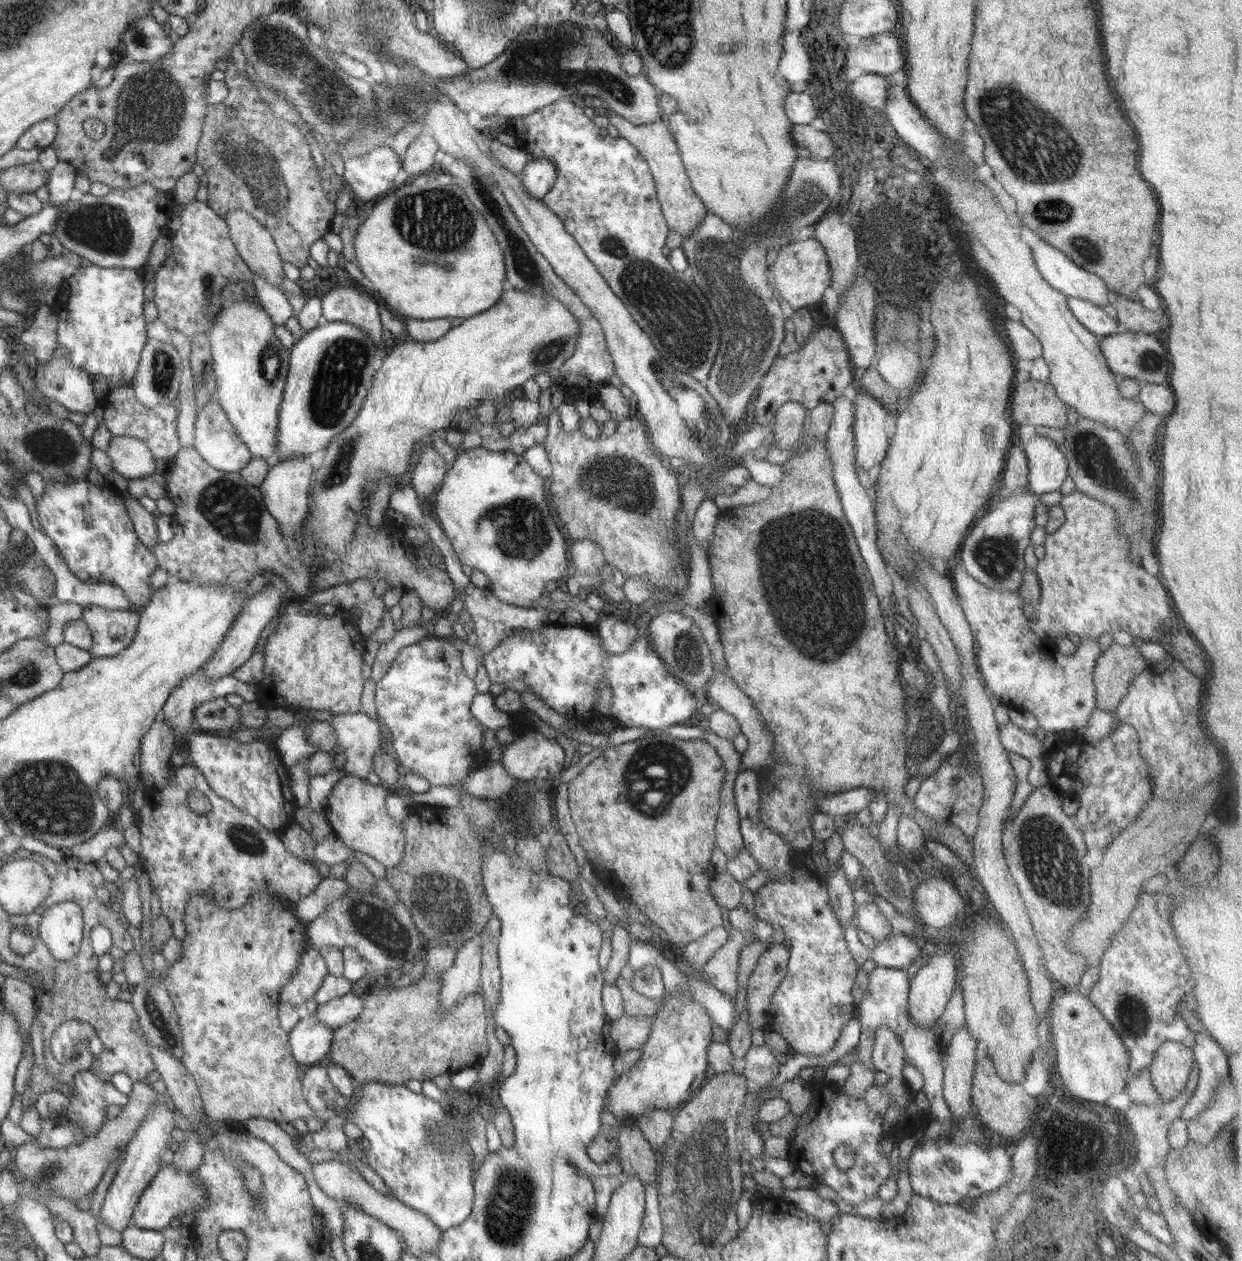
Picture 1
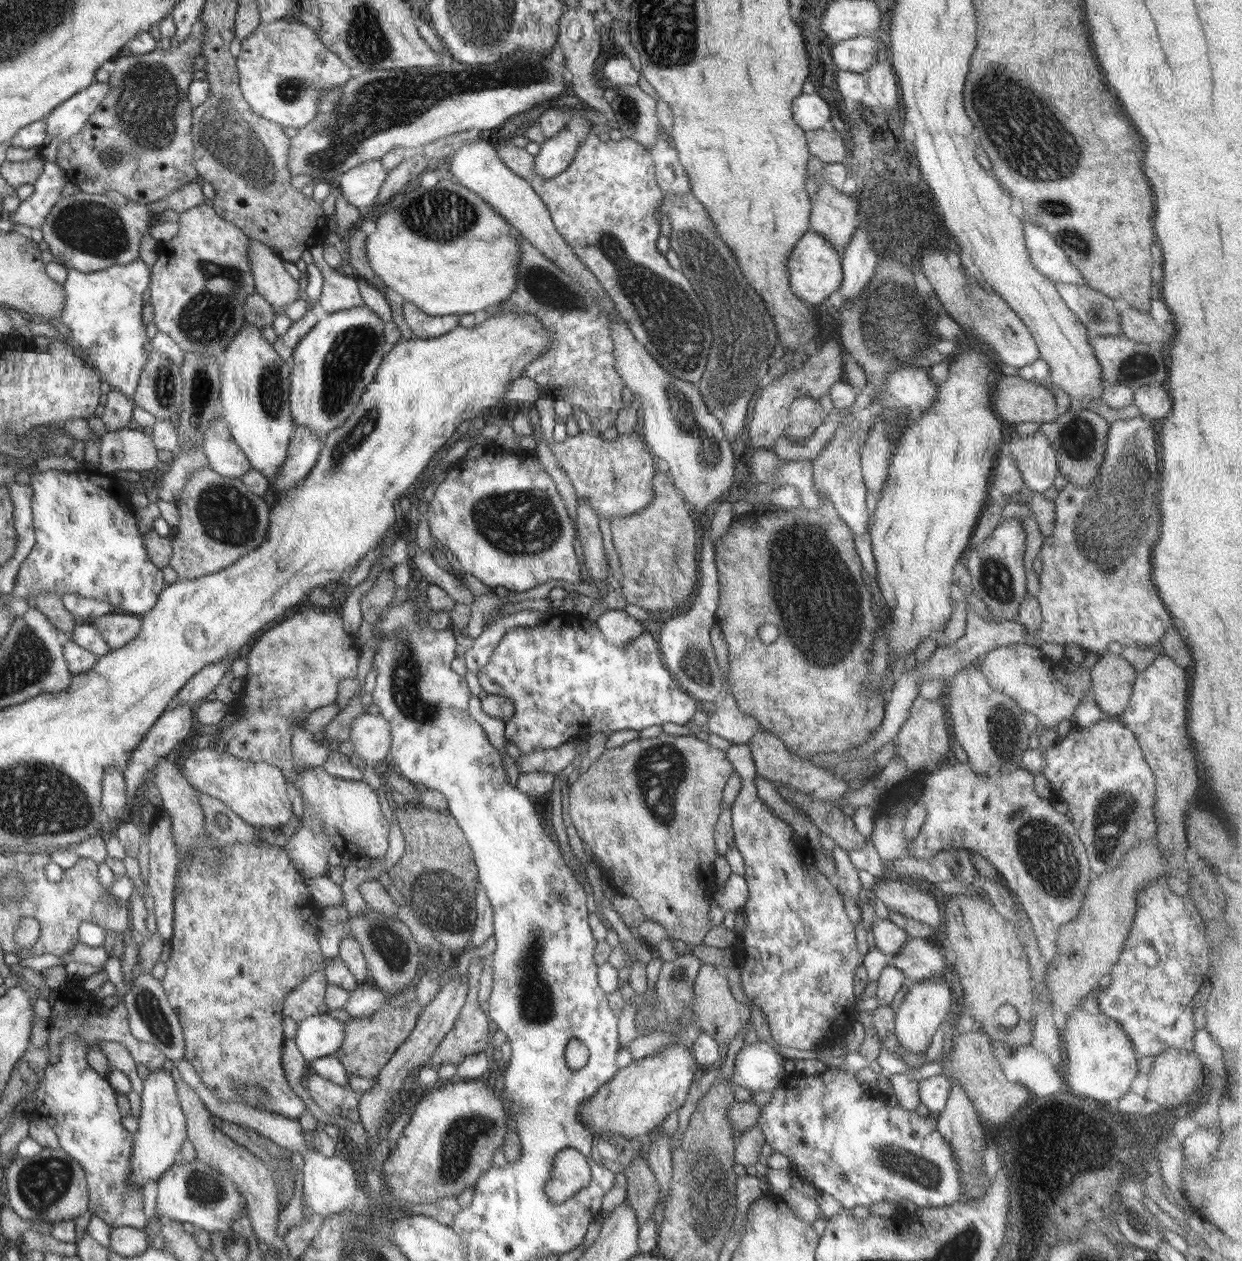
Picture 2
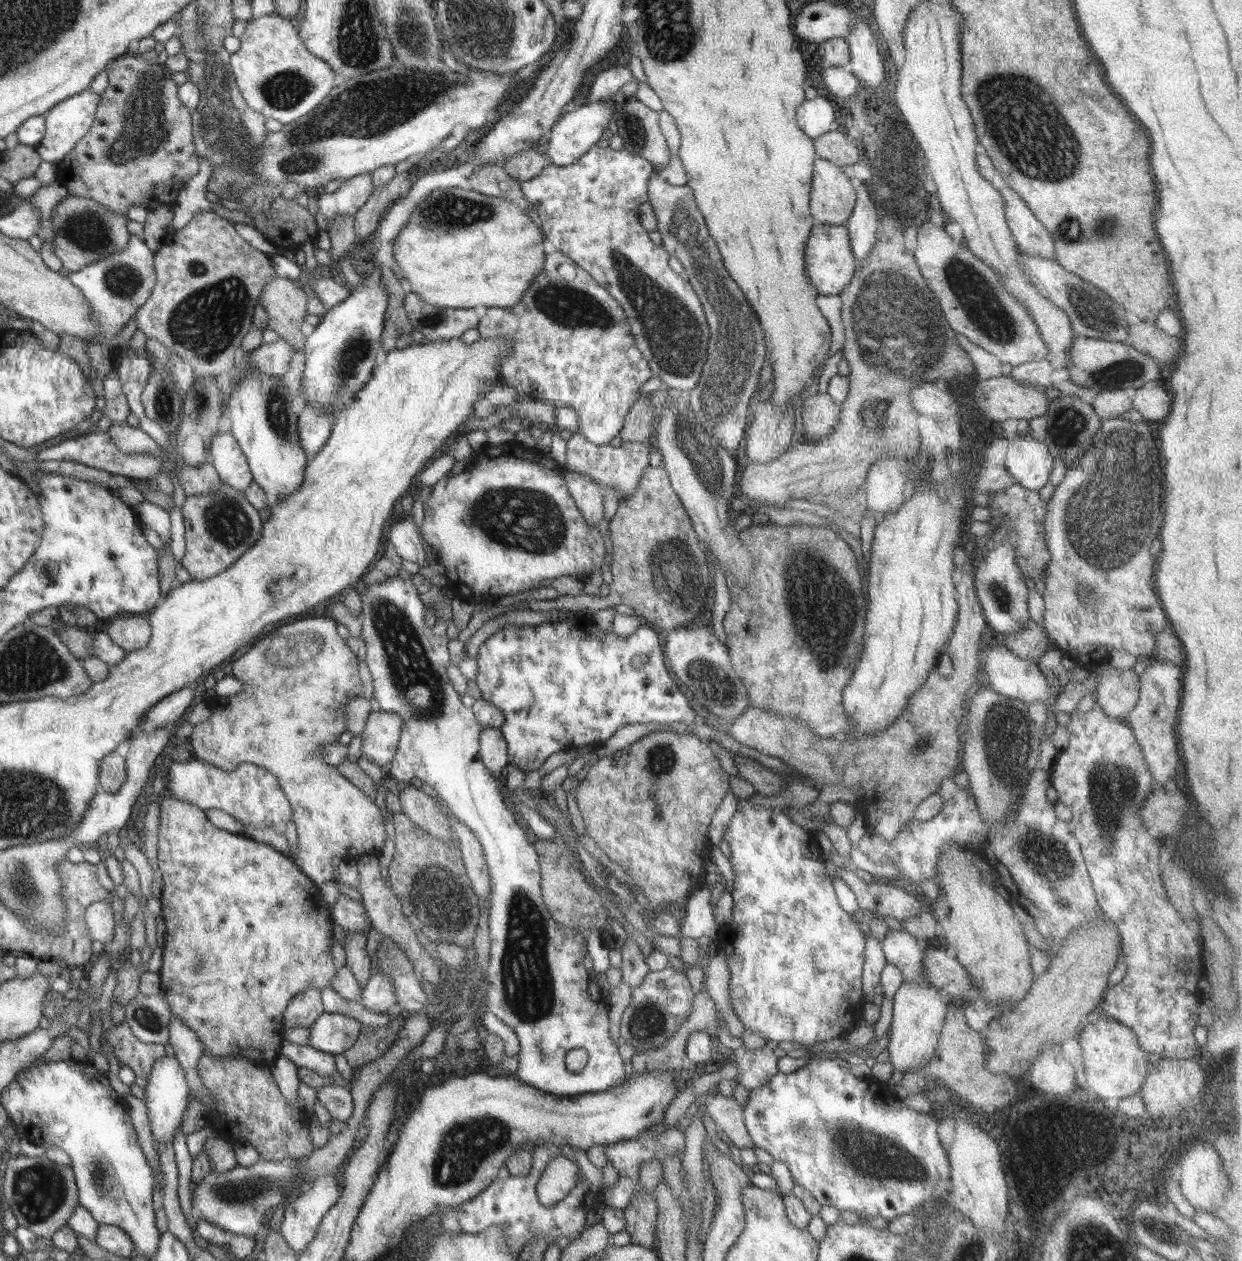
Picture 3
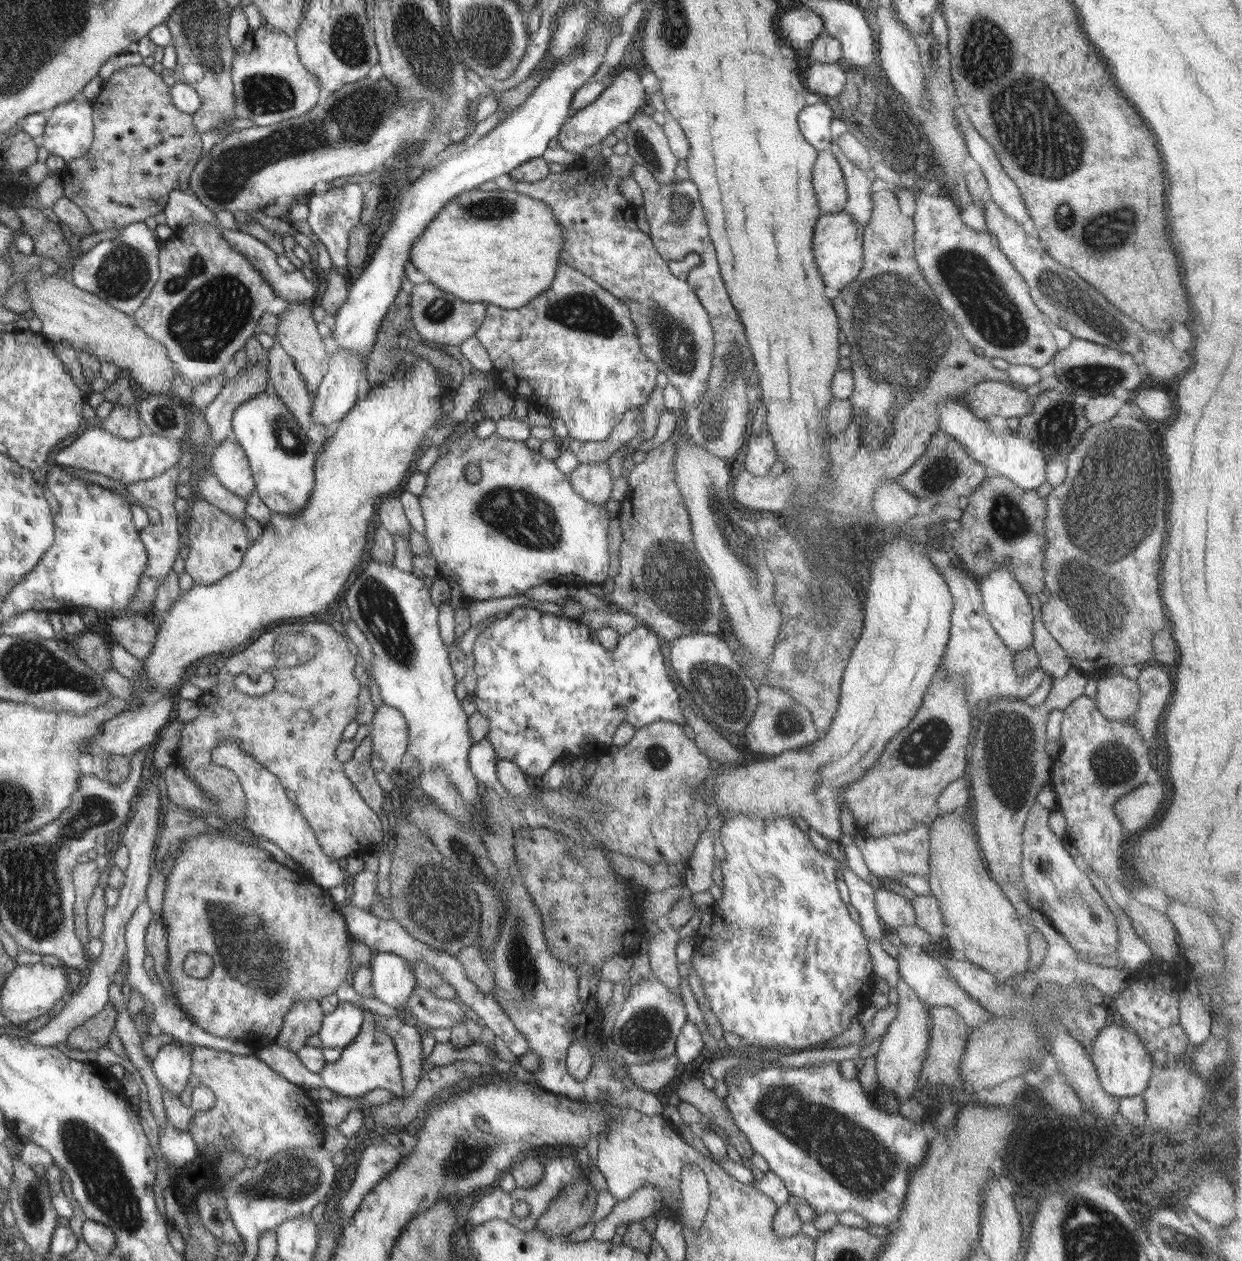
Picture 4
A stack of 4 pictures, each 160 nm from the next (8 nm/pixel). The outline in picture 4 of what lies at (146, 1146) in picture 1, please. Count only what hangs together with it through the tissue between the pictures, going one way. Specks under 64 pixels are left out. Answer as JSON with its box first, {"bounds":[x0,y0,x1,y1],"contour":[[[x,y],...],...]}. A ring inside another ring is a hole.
{"bounds":[151,1044,193,1098],"contour":[[[177,1044],[162,1046],[156,1058],[151,1060],[151,1069],[159,1080],[160,1086],[166,1087],[179,1098],[192,1074],[193,1064],[191,1054],[184,1052]]]}

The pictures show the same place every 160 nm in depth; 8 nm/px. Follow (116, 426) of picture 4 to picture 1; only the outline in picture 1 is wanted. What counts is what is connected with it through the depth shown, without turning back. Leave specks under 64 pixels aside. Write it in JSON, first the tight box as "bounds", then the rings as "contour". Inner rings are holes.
{"bounds":[106,435,156,479],"contour":[[[113,435],[106,454],[114,471],[127,479],[142,478],[156,470],[156,458],[147,442],[130,435]]]}

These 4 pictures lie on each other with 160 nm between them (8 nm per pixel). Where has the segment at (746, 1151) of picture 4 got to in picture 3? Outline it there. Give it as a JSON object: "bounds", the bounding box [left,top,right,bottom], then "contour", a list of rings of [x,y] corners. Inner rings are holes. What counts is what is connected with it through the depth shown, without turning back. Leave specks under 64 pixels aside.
{"bounds":[702,1093,755,1149],"contour":[[[720,1093],[703,1095],[702,1104],[706,1106],[706,1114],[716,1123],[718,1131],[724,1132],[731,1144],[739,1149],[755,1146],[750,1133],[746,1131],[743,1105]]]}

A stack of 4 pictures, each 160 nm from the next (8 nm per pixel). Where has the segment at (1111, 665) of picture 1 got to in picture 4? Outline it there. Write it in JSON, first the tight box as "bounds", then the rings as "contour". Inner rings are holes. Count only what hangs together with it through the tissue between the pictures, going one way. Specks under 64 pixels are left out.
{"bounds":[1095,675,1141,722],"contour":[[[1126,675],[1098,678],[1095,701],[1100,712],[1111,721],[1126,722],[1139,708],[1141,692],[1138,683]]]}

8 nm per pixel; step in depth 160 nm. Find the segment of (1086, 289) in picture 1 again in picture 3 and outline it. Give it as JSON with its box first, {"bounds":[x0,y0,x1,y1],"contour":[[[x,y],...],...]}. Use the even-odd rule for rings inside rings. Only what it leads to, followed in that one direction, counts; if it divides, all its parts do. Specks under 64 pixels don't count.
{"bounds":[999,186,1056,258],"contour":[[[1006,186],[999,191],[1003,198],[1004,216],[1019,250],[1042,258],[1054,258],[1056,252],[1050,231],[1038,222],[1026,202],[1012,188]]]}

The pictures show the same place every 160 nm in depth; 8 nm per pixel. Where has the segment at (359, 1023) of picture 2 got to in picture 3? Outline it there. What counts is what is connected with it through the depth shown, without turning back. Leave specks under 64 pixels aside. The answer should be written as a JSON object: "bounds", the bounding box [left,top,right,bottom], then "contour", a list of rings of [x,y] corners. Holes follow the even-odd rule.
{"bounds":[344,1014,407,1068],"contour":[[[402,1014],[392,1018],[390,1025],[386,1027],[362,1026],[360,1035],[354,1046],[344,1052],[348,1063],[354,1067],[360,1068],[362,1064],[368,1064],[382,1057],[390,1046],[393,1046],[394,1040],[398,1038],[398,1031],[407,1022],[407,1016]]]}

